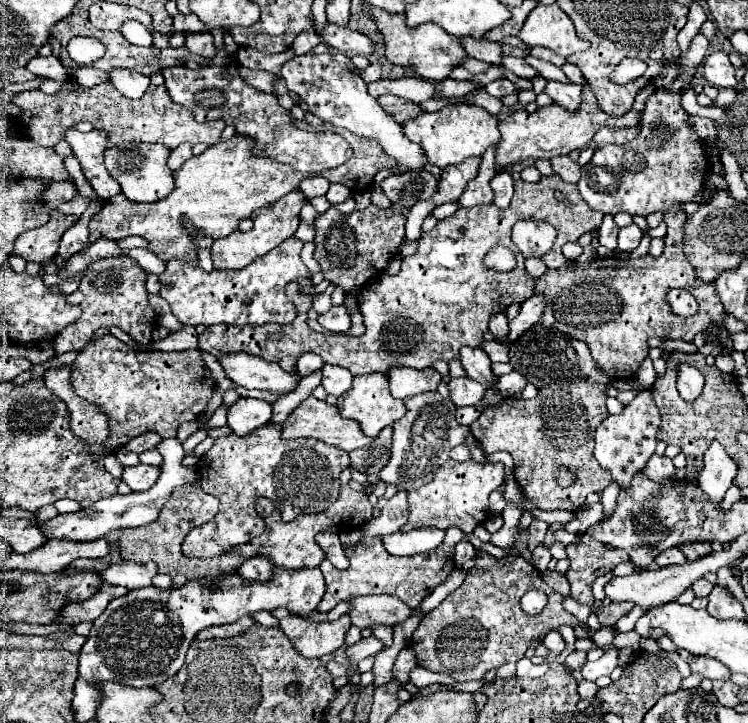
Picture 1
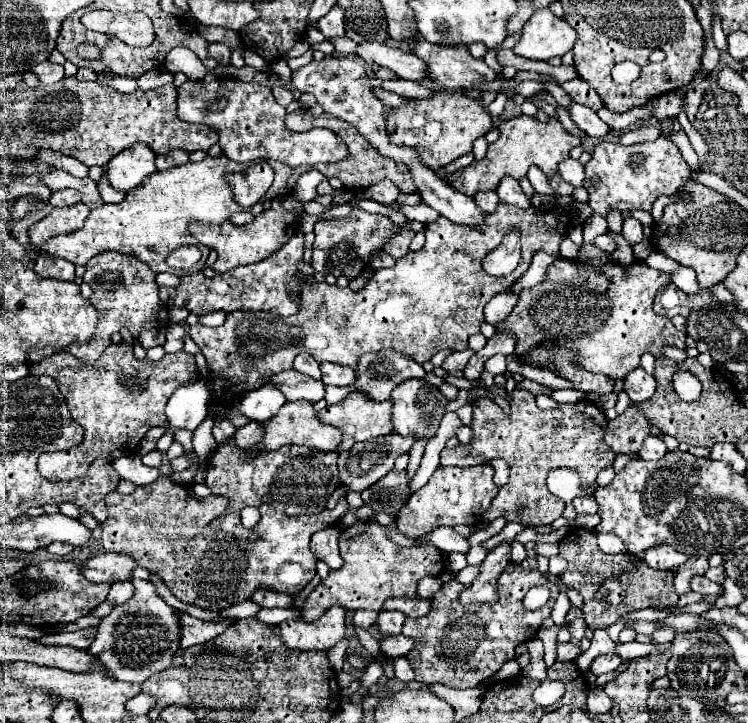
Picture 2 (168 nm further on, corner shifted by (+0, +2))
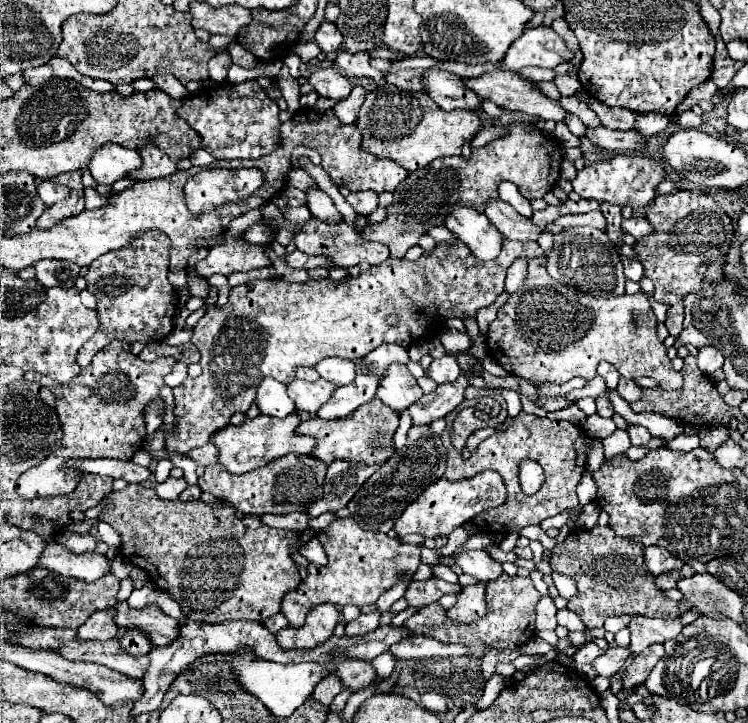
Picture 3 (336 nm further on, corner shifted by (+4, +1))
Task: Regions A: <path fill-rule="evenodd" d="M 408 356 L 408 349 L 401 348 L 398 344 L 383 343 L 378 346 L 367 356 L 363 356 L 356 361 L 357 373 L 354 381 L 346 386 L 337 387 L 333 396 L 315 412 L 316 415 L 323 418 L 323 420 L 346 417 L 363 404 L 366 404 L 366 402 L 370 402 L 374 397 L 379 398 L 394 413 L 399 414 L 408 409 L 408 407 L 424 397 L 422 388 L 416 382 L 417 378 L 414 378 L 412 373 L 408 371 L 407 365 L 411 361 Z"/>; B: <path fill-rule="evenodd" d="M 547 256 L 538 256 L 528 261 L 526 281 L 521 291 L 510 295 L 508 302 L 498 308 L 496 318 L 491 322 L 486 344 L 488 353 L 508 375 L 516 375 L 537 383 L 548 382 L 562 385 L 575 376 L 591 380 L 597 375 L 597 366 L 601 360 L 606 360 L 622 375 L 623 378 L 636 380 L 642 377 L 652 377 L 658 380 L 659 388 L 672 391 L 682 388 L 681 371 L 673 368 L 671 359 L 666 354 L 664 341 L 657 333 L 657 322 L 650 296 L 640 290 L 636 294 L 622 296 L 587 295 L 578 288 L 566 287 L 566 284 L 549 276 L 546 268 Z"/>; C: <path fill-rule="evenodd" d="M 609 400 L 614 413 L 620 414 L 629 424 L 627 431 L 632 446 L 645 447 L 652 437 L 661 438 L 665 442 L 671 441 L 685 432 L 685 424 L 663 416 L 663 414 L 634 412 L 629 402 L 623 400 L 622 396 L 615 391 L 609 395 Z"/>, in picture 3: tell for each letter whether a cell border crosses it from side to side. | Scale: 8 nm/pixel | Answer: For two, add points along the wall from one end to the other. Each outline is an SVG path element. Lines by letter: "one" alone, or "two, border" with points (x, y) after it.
A: two, border (406, 366), (400, 363), (392, 363), (379, 381), (375, 396)
B: one
C: two, border (629, 425), (641, 425), (653, 436)

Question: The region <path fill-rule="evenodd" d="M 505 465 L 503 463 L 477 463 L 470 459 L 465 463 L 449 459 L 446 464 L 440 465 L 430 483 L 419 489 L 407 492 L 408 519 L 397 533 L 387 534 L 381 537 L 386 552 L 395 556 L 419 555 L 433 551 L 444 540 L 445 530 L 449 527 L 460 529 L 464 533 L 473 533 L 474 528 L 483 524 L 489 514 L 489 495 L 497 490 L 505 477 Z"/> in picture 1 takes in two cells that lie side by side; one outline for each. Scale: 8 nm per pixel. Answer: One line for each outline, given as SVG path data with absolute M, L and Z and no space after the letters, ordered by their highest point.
M449 459L446 464L440 465L436 474L430 483L419 487L419 489L407 492L407 509L408 519L402 526L401 531L410 531L411 529L419 529L422 527L448 530L449 527L460 529L464 533L473 533L474 528L483 524L489 514L489 495L497 490L499 485L503 483L505 477L505 465L503 463L477 463L470 459L465 463Z
M422 527L410 531L398 531L381 537L386 552L395 556L419 555L433 551L444 540L445 531Z

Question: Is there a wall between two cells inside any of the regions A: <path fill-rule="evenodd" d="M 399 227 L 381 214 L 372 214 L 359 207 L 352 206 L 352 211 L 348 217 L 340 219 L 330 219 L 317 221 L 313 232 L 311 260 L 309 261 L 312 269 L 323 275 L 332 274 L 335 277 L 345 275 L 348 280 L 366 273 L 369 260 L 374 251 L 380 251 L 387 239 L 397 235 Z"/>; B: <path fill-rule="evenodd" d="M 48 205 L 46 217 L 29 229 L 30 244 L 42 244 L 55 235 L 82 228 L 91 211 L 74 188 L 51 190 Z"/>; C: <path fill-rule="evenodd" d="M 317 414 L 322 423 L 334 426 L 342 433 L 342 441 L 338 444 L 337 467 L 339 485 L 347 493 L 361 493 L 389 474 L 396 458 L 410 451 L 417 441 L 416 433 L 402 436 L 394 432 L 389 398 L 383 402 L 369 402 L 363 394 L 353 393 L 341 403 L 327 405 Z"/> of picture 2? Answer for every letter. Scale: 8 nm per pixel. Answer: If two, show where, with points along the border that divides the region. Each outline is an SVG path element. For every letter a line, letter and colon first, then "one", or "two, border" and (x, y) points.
A: one
B: two, border (80, 202), (78, 201), (69, 206), (50, 208)
C: two, border (393, 432), (381, 437), (357, 441), (347, 450), (339, 451)

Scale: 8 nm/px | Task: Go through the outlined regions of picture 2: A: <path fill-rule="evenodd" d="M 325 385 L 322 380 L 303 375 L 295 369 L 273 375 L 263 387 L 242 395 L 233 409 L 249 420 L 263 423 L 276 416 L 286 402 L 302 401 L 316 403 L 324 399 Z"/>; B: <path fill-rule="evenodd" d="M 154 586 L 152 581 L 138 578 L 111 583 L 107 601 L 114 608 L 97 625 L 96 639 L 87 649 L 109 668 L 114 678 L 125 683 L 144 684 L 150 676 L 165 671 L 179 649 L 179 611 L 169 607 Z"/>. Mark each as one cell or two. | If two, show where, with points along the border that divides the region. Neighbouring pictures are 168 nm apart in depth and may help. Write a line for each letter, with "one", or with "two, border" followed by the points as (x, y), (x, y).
A: two, border (270, 382), (283, 394), (287, 401)
B: two, border (131, 580), (134, 587), (132, 597), (128, 601), (114, 606)

